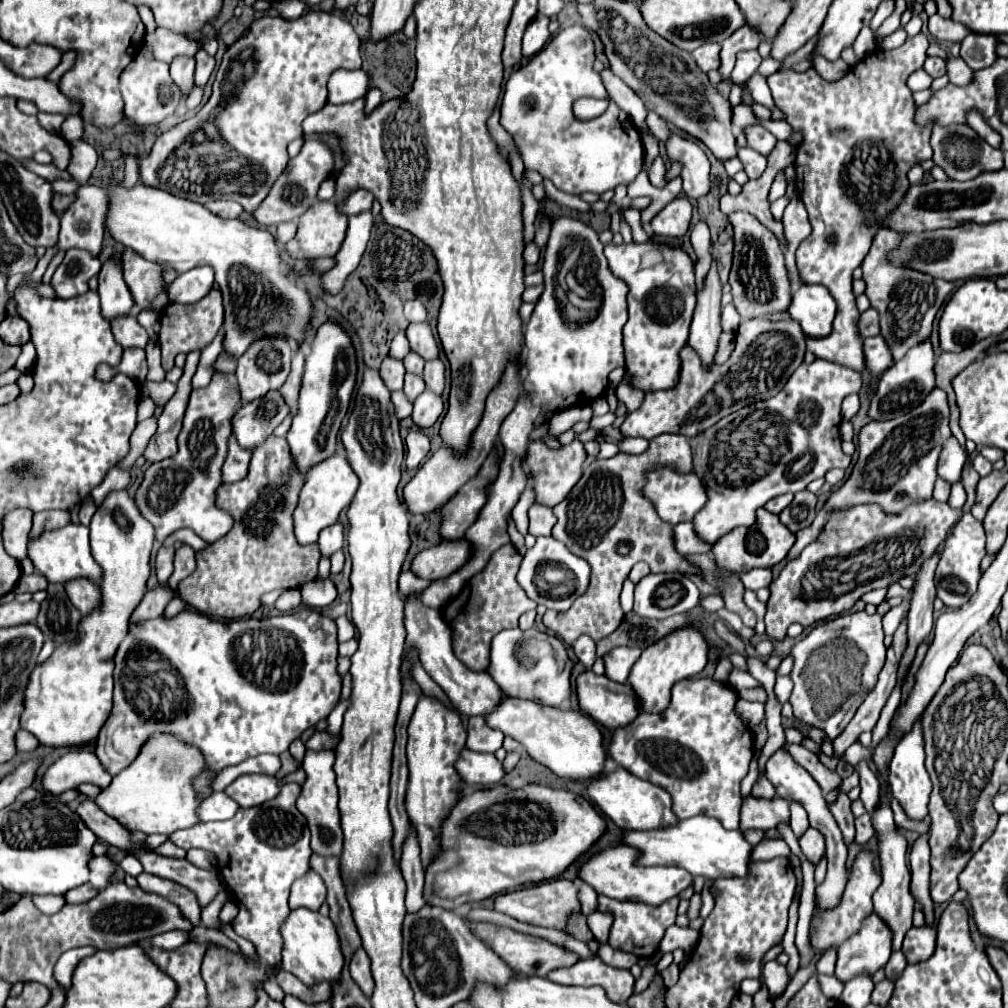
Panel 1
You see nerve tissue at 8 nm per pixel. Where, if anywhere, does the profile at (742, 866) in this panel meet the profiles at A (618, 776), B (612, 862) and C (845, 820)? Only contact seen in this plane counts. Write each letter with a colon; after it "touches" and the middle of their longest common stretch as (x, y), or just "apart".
A: touches (652, 829)
B: touches (657, 865)
C: apart

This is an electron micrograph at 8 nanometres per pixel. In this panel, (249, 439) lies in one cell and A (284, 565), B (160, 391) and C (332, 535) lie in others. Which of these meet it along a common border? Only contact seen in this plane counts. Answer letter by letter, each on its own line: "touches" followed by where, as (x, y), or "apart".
A: touches (262, 443)
B: apart
C: apart

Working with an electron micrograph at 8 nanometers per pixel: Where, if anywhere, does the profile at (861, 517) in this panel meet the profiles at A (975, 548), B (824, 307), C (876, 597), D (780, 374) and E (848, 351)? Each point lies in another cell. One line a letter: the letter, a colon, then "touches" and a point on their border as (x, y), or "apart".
A: touches (951, 527)
B: apart
C: touches (873, 589)
D: apart
E: apart

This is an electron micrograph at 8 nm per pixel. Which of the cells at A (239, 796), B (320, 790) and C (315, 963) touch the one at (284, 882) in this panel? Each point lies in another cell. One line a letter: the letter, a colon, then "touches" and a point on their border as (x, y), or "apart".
A: touches (262, 802)
B: touches (304, 817)
C: touches (281, 937)

